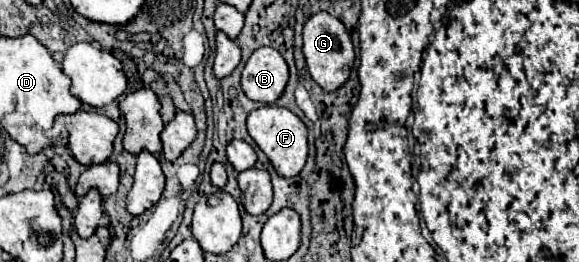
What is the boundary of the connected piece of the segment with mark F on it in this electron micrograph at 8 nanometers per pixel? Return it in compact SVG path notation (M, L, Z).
M265 105L249 113L247 117L247 129L253 141L259 145L259 149L269 157L275 171L283 177L297 177L301 169L305 167L309 143L307 143L307 127L305 123L289 109L277 107L277 105Z

